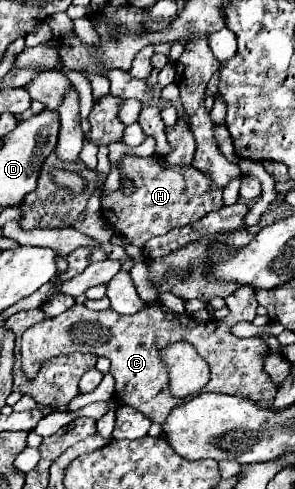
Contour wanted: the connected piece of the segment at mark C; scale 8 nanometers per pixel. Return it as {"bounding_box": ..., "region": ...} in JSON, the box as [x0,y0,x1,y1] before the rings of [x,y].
{"bounding_box":[22,287,278,425],"region":[[[240,287],[225,299],[229,314],[220,321],[210,321],[206,325],[198,325],[188,315],[178,315],[168,311],[164,305],[146,305],[142,311],[134,315],[118,315],[112,309],[106,311],[90,311],[84,305],[74,305],[62,315],[32,325],[22,335],[22,371],[28,379],[34,379],[44,361],[62,355],[62,353],[96,353],[112,363],[112,377],[116,379],[116,397],[126,405],[142,411],[150,421],[162,425],[170,411],[176,405],[186,403],[188,399],[176,399],[168,389],[168,375],[164,363],[158,363],[158,351],[176,341],[186,341],[194,345],[200,357],[210,367],[210,381],[202,391],[216,393],[234,393],[238,397],[248,397],[258,403],[258,407],[268,407],[274,401],[278,387],[264,373],[262,363],[268,355],[268,345],[260,337],[238,339],[230,333],[230,327],[240,321],[252,321],[256,317],[256,299],[252,287]]]}

